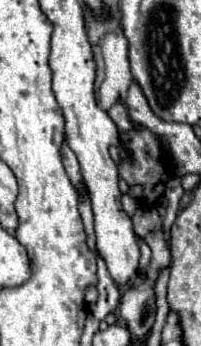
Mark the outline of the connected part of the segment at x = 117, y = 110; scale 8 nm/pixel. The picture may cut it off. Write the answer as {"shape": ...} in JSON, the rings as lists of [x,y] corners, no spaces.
{"shape":[[[118,102],[118,104],[114,104],[110,108],[110,118],[114,120],[114,124],[118,126],[120,132],[128,132],[132,128],[132,122],[128,118],[128,110],[126,110],[126,106],[122,102]]]}

